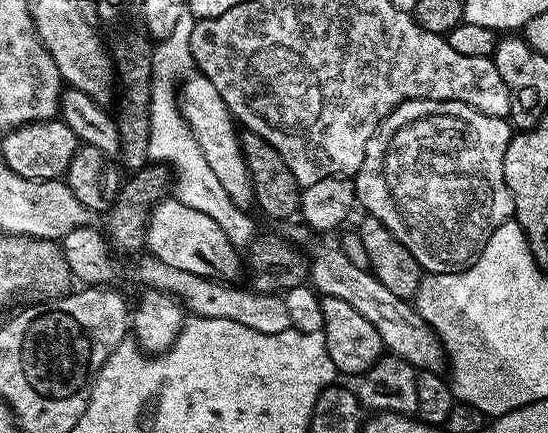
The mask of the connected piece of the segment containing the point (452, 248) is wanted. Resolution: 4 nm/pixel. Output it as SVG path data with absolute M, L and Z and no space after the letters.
M405 101L383 119L382 129L386 131L388 129L398 130L391 135L390 142L386 145L386 154L383 157L383 134L377 132L372 135L372 139L368 139L364 151L364 163L360 163L357 173L353 174L352 177L357 204L361 208L363 205L367 209L365 212L369 216L375 217L399 244L405 245L415 263L426 273L458 273L460 269L465 269L467 264L474 260L476 254L486 244L494 231L514 216L514 200L504 179L504 151L508 151L508 143L512 136L512 126L509 120L504 117L489 117L459 101Z

